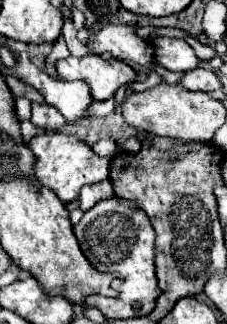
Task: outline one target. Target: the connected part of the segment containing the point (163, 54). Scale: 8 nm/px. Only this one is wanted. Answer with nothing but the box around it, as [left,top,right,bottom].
[154,37,198,71]

